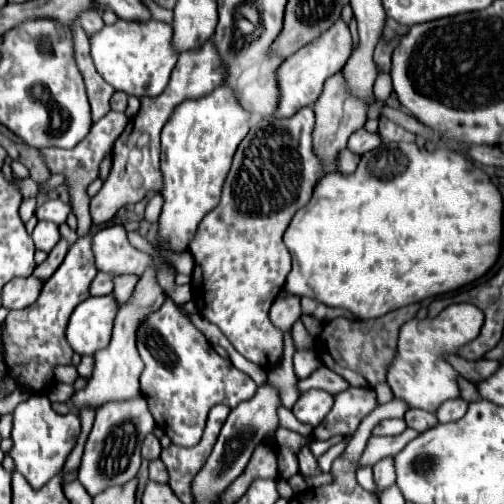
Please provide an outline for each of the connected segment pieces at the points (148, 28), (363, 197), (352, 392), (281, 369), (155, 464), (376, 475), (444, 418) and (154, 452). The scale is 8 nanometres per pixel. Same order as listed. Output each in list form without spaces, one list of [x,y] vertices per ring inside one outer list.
[[[117,20],[111,26],[103,26],[91,34],[91,58],[101,78],[115,90],[131,96],[159,96],[169,82],[169,74],[179,60],[179,52],[173,46],[173,28],[165,22],[149,20],[147,24]]]
[[[385,144],[379,146],[367,154],[361,156],[361,162],[353,174],[327,174],[323,180],[313,190],[311,200],[307,202],[305,208],[297,210],[293,216],[283,242],[287,250],[293,256],[293,270],[287,276],[285,290],[295,294],[295,296],[307,296],[317,302],[323,302],[331,308],[345,308],[349,310],[355,318],[367,320],[367,318],[379,318],[387,312],[399,310],[403,306],[409,306],[413,302],[421,302],[431,296],[439,296],[451,290],[457,290],[477,278],[481,278],[497,260],[499,256],[499,242],[501,242],[501,232],[503,232],[503,200],[499,190],[491,184],[489,176],[477,168],[473,162],[469,164],[467,156],[451,150],[451,148],[437,148],[435,152],[427,152],[423,148],[417,148],[417,144]]]
[[[347,388],[333,396],[333,410],[325,416],[325,420],[315,428],[317,440],[327,440],[335,434],[351,436],[363,416],[367,416],[375,406],[375,390],[371,388]]]
[[[287,334],[285,336],[285,352],[283,352],[279,364],[267,376],[269,384],[277,384],[281,404],[285,404],[287,408],[291,408],[297,402],[297,398],[299,398],[297,376],[295,376],[293,364],[291,364],[293,352],[295,352],[295,348],[293,348],[293,342],[291,342],[291,334]]]
[[[155,458],[149,462],[149,478],[155,482],[167,482],[167,468],[161,462],[161,458]]]
[[[383,458],[383,460],[379,460],[379,464],[373,466],[373,480],[377,484],[377,492],[383,492],[395,484],[393,458]]]
[[[457,398],[457,400],[447,400],[445,404],[439,406],[437,418],[439,418],[439,422],[455,422],[455,420],[459,420],[459,418],[465,416],[467,406],[469,406],[469,404],[467,404],[465,400],[461,400],[461,398]]]
[[[153,432],[145,436],[143,446],[141,446],[141,452],[143,452],[143,458],[147,458],[147,460],[151,460],[151,458],[155,458],[155,456],[159,456],[159,454],[161,454],[159,438],[157,438]]]

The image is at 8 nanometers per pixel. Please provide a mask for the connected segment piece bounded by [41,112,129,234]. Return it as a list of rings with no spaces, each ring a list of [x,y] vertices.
[[[109,112],[105,114],[99,122],[93,124],[91,132],[85,136],[83,142],[79,142],[75,148],[71,150],[61,150],[61,148],[49,148],[49,150],[41,150],[45,164],[51,168],[53,174],[65,174],[67,176],[67,184],[69,184],[69,194],[71,194],[71,208],[77,214],[79,220],[79,228],[77,234],[89,234],[89,226],[91,226],[91,216],[89,216],[89,196],[87,196],[87,186],[99,176],[99,164],[101,160],[111,152],[113,142],[119,138],[119,134],[123,132],[125,124],[127,124],[127,116],[121,112]]]

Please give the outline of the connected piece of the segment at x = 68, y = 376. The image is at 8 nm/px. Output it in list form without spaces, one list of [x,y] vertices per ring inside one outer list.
[[[55,366],[53,372],[55,372],[55,380],[57,380],[57,382],[73,384],[75,378],[77,378],[77,370],[75,370],[75,366]]]

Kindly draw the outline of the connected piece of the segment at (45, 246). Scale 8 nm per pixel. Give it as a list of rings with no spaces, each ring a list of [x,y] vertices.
[[[37,222],[35,230],[33,230],[33,242],[35,242],[35,248],[37,250],[43,250],[43,252],[51,252],[55,248],[55,244],[59,242],[61,234],[59,234],[59,226],[55,222]]]

